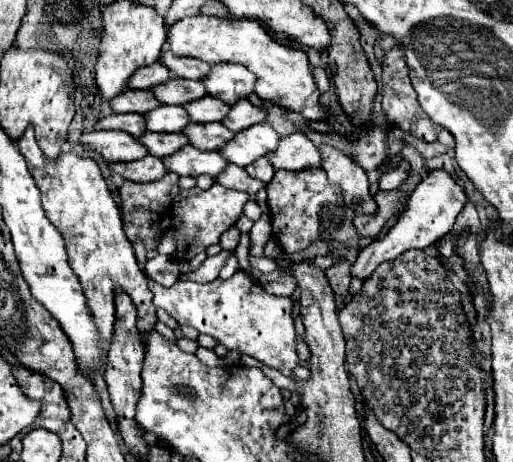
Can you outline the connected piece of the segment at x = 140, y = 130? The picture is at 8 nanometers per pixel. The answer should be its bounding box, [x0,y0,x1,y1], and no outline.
[95,114,147,138]

